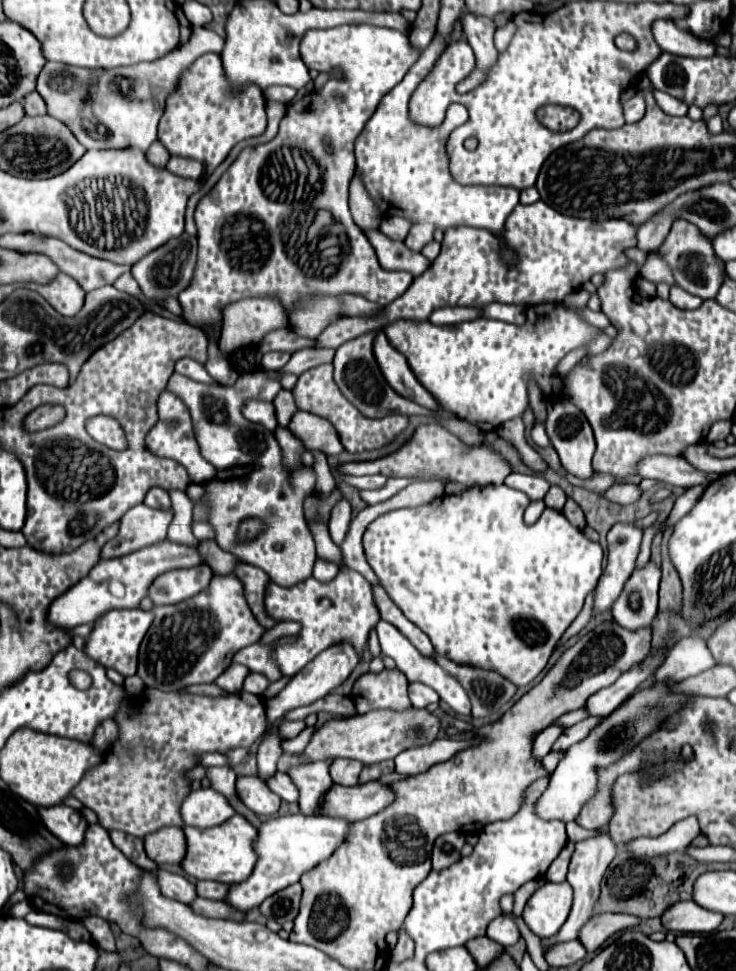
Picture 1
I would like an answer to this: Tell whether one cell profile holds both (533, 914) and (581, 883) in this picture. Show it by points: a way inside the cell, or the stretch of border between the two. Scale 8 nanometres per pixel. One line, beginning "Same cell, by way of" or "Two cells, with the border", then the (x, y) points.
Two cells, with the border (542, 939), (555, 935), (570, 914), (574, 892), (569, 882), (566, 881)

